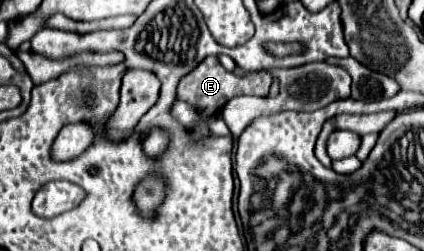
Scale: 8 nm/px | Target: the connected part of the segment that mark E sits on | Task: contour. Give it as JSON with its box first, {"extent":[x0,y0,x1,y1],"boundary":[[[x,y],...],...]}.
{"extent":[178,57,272,111],"boundary":[[[206,57],[198,69],[194,69],[190,75],[182,77],[178,85],[178,99],[186,103],[194,103],[196,107],[206,107],[206,111],[220,111],[226,101],[230,101],[236,95],[258,95],[258,97],[268,97],[268,89],[272,85],[272,75],[268,71],[260,73],[250,73],[250,75],[234,75],[226,71],[218,57]]]}

